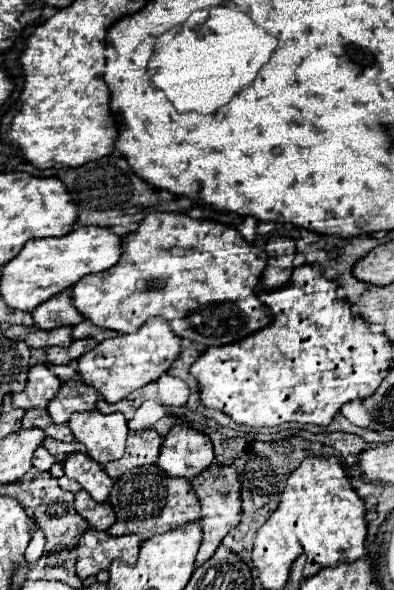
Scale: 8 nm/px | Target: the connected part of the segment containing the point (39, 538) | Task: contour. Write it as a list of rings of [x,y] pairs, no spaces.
[[[36,526],[36,530],[25,551],[25,559],[30,563],[35,563],[44,554],[45,549],[45,536],[39,526]]]

